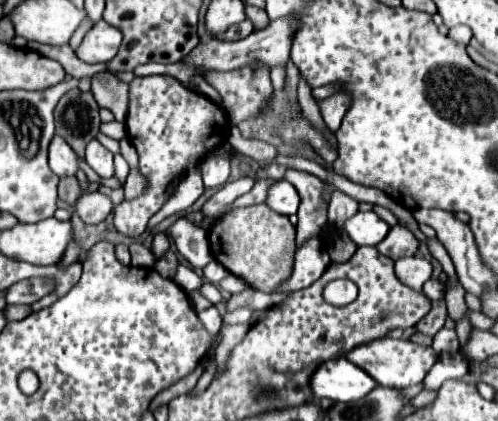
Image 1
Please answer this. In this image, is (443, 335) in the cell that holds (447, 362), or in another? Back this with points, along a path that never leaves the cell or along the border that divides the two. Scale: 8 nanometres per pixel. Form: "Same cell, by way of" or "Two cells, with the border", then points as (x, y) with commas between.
Two cells, with the border (439, 356), (445, 352), (455, 353), (461, 351)

